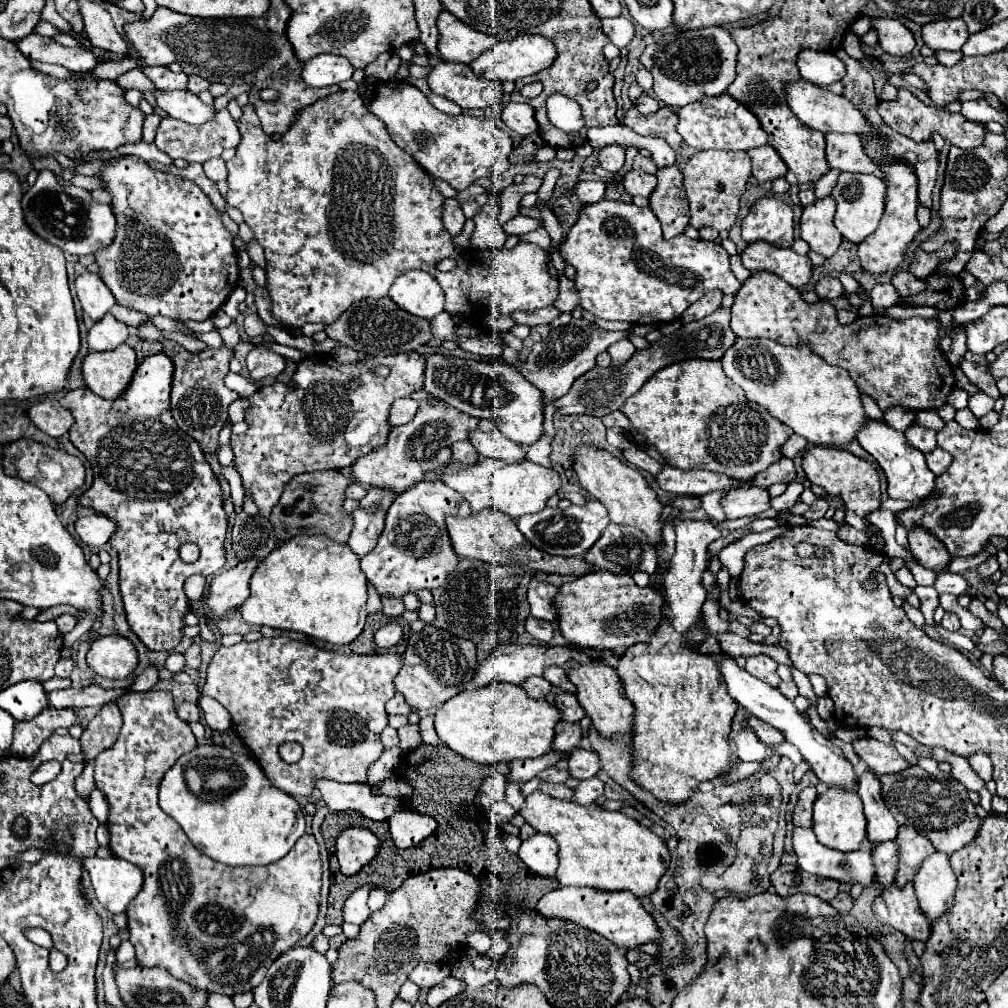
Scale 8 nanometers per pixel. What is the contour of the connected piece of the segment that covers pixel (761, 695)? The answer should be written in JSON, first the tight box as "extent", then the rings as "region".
{"extent":[721,659,857,787],"region":[[[725,659],[721,663],[721,673],[723,673],[723,679],[729,687],[729,693],[731,697],[741,705],[745,707],[751,715],[755,715],[757,719],[769,723],[771,727],[779,729],[785,737],[787,743],[795,745],[803,759],[811,765],[811,769],[817,773],[817,777],[829,787],[833,785],[841,785],[841,787],[855,787],[857,783],[857,777],[855,777],[855,771],[853,771],[853,765],[845,759],[843,751],[839,747],[835,747],[827,737],[823,737],[809,721],[809,717],[805,713],[799,713],[793,705],[793,701],[789,701],[785,695],[779,693],[777,687],[771,687],[759,679],[753,679],[753,675],[749,675],[745,669],[741,669],[733,659]]]}

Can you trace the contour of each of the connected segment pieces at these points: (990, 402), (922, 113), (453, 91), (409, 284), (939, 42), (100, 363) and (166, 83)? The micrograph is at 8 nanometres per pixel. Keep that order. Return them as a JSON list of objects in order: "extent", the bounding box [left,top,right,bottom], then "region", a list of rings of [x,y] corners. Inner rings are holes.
[{"extent":[969,391,995,417],"region":[[[983,391],[977,393],[977,395],[973,395],[973,397],[969,397],[969,409],[973,411],[975,417],[987,415],[989,411],[993,411],[993,405],[995,405],[995,399],[989,397],[989,395],[985,395]]]},{"extent":[879,89,987,149],"region":[[[899,89],[899,97],[895,101],[881,101],[879,107],[881,107],[881,113],[885,113],[883,121],[891,129],[895,129],[897,133],[901,133],[913,141],[931,141],[931,135],[939,133],[943,139],[947,139],[951,145],[955,145],[959,149],[973,149],[983,143],[985,133],[987,133],[981,123],[971,123],[961,113],[945,113],[937,107],[927,107],[907,89]]]},{"extent":[427,63,503,109],"region":[[[437,63],[427,75],[427,85],[433,93],[455,101],[461,109],[485,109],[499,103],[503,97],[499,81],[477,79],[465,63]]]},{"extent":[389,271,443,319],"region":[[[407,271],[399,275],[391,285],[389,299],[403,311],[421,319],[433,319],[443,311],[443,291],[425,271]]]},{"extent":[921,19,969,51],"region":[[[949,19],[949,21],[933,21],[923,25],[921,37],[925,45],[931,47],[933,51],[939,51],[939,49],[959,51],[967,41],[969,33],[965,31],[963,19]]]},{"extent":[83,345,137,399],"region":[[[129,345],[111,351],[89,353],[83,361],[83,377],[89,389],[103,399],[119,399],[137,369],[137,355]]]},{"extent":[141,65,187,89],"region":[[[149,65],[141,69],[155,83],[155,87],[161,87],[161,89],[185,89],[187,87],[185,73],[173,73],[169,67],[149,67]]]}]

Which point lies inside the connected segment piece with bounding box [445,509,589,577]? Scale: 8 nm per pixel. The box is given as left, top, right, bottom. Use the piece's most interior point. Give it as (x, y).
(491, 536)

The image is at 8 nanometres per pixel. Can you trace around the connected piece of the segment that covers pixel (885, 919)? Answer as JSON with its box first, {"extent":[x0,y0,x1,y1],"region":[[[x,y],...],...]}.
{"extent":[873,883,931,943],"region":[[[911,883],[905,889],[899,889],[895,885],[887,887],[873,901],[873,911],[879,923],[891,925],[893,929],[901,931],[907,939],[925,943],[931,935],[929,919],[921,911]]]}

